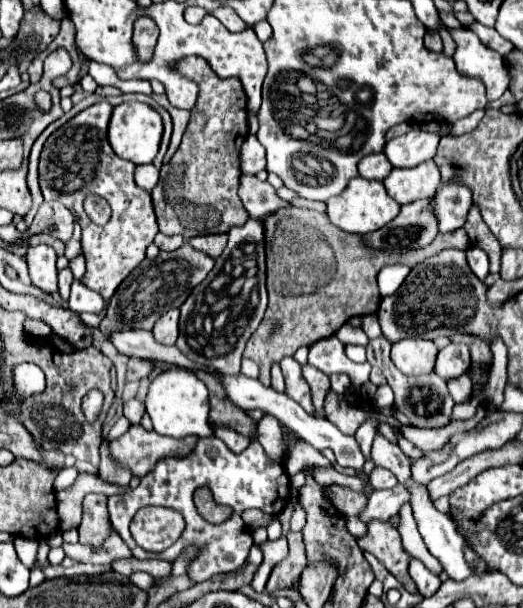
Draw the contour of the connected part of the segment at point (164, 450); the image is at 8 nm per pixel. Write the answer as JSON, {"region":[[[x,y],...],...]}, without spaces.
{"region":[[[134,425],[122,437],[110,441],[108,447],[118,467],[130,469],[134,477],[144,477],[148,471],[152,471],[152,467],[156,467],[160,459],[168,455],[186,455],[188,451],[192,451],[192,447],[196,447],[196,439],[198,439],[196,435],[190,435],[188,439],[168,439],[164,435],[158,435],[156,431],[146,431],[142,425]]]}

